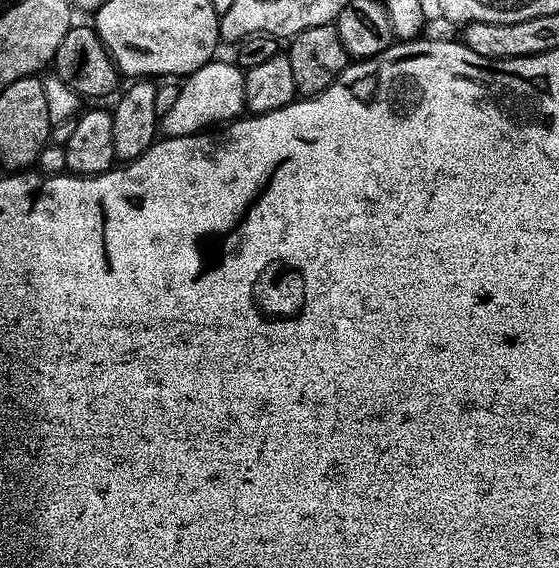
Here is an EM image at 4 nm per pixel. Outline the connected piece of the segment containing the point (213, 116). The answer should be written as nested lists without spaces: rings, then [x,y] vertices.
[[[221,58],[213,59],[211,64],[204,64],[199,70],[192,73],[183,81],[184,84],[179,85],[178,91],[171,97],[168,109],[163,109],[162,120],[168,123],[168,136],[194,136],[205,131],[207,124],[216,124],[219,120],[223,122],[231,121],[233,118],[239,117],[245,111],[244,107],[244,72],[241,71],[235,63],[220,60]]]

